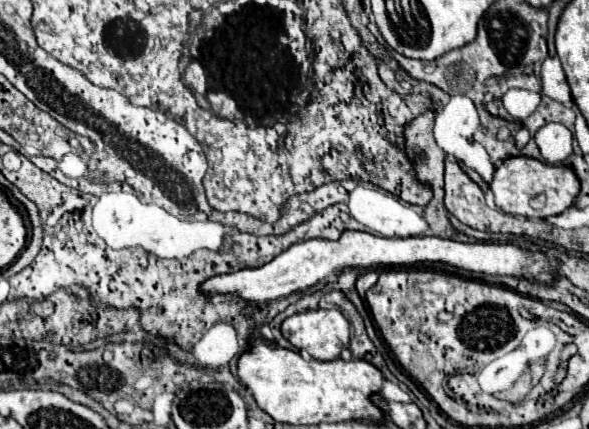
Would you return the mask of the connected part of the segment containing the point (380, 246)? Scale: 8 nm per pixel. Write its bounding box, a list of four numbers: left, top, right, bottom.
[201,231,557,301]

